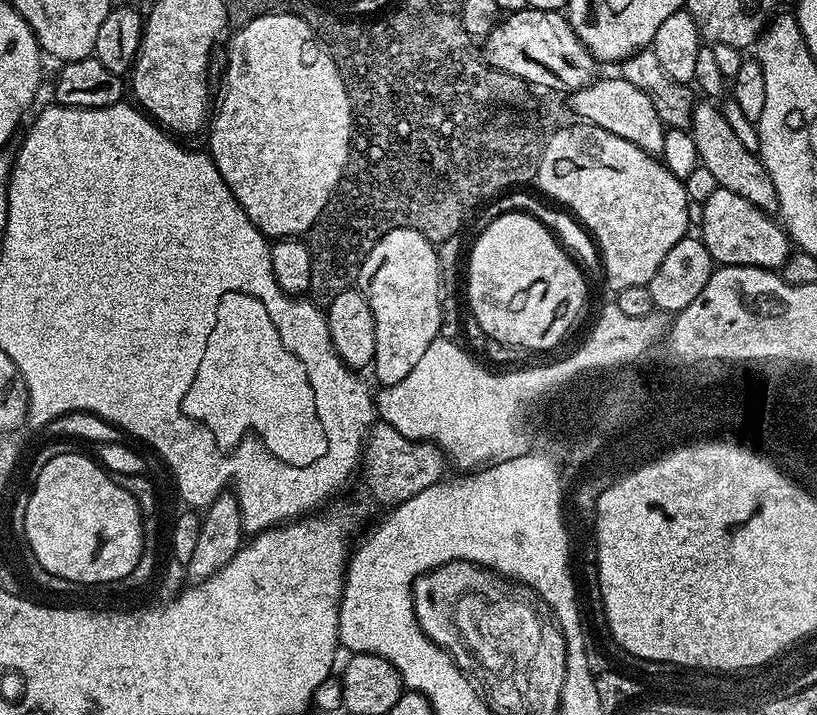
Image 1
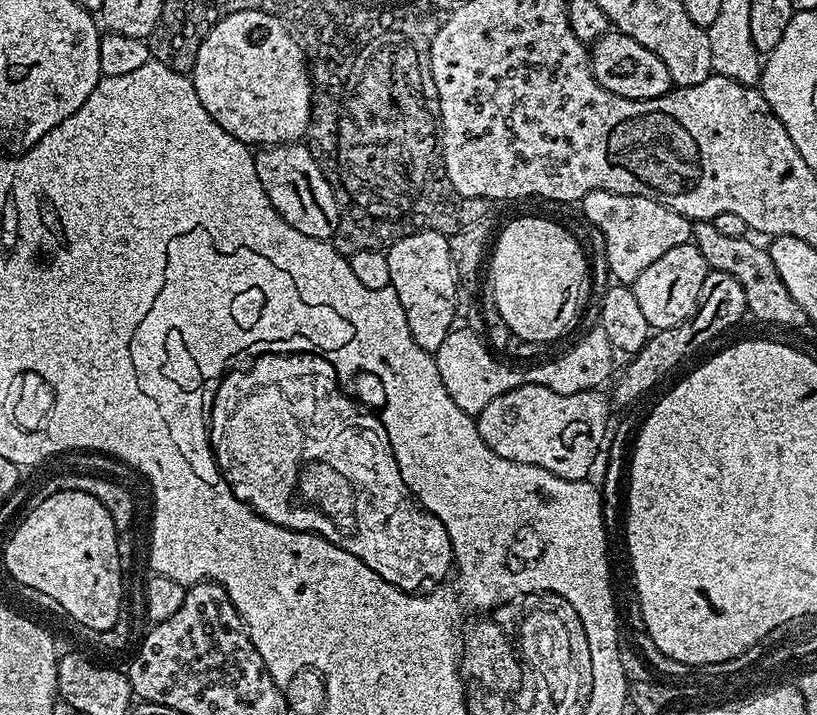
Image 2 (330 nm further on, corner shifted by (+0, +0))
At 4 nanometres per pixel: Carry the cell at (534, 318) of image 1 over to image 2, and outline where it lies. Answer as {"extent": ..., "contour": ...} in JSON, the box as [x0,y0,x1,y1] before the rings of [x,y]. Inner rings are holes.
{"extent":[490,216,588,344],"contour":[[[520,216],[517,218],[517,220],[510,221],[509,224],[506,225],[505,228],[501,230],[500,237],[498,237],[498,238],[497,238],[497,236],[495,237],[494,246],[495,246],[495,242],[496,242],[496,249],[494,249],[494,250],[493,250],[493,248],[491,249],[490,260],[491,260],[491,256],[492,256],[492,300],[494,303],[496,303],[497,314],[500,315],[502,319],[504,319],[505,326],[508,327],[509,330],[512,331],[513,334],[516,335],[517,338],[520,340],[529,340],[529,342],[532,344],[548,344],[551,342],[551,340],[558,339],[559,336],[562,335],[563,332],[566,331],[567,328],[571,326],[572,319],[575,318],[576,311],[578,311],[580,308],[580,291],[582,291],[584,288],[584,275],[586,275],[588,272],[588,264],[586,261],[584,261],[584,252],[582,249],[580,249],[579,242],[576,241],[575,238],[572,237],[571,234],[568,233],[567,230],[563,228],[562,225],[555,224],[555,222],[552,220],[543,220],[543,218],[540,216]]]}

